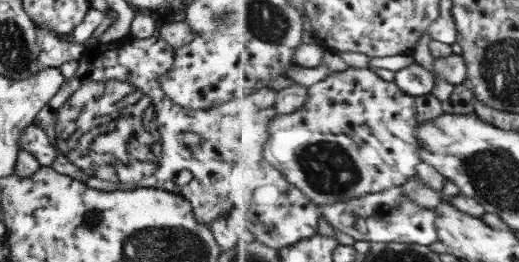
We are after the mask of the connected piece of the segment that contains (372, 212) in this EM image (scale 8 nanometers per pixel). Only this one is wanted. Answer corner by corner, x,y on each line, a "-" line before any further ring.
399,186
386,192
366,194
361,198
344,203
339,202
336,205
322,206
321,213
335,228
351,235
356,240
369,241
372,244
402,242
429,246
434,245
435,241
441,241
440,226
438,226
440,212
438,212
438,209
420,206
418,202
410,197
410,194
406,194
406,187
404,186

